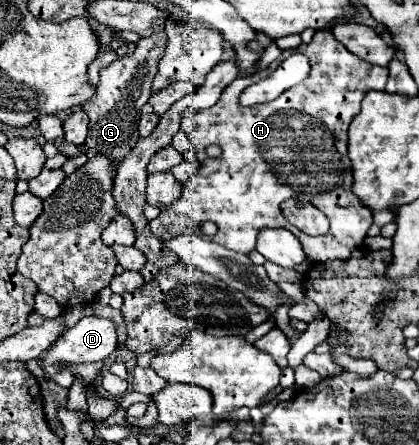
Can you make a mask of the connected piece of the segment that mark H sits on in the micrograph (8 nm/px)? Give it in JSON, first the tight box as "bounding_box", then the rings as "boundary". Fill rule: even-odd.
{"bounding_box":[148,32,388,262],"boundary":[[[316,32],[312,42],[300,44],[296,52],[306,54],[308,60],[312,62],[310,76],[302,84],[282,92],[276,100],[268,104],[248,106],[248,108],[242,106],[238,102],[238,96],[250,84],[250,80],[236,78],[232,84],[224,88],[220,100],[212,108],[204,112],[188,114],[194,124],[190,138],[192,138],[196,156],[200,160],[200,170],[194,176],[190,176],[190,180],[182,186],[182,196],[172,206],[166,206],[158,218],[148,222],[148,228],[158,240],[166,242],[172,236],[192,232],[192,228],[188,228],[188,216],[204,216],[204,220],[218,220],[218,234],[212,240],[242,254],[250,254],[256,248],[258,232],[268,226],[282,226],[292,230],[300,238],[304,252],[318,262],[326,262],[332,258],[346,260],[350,252],[362,244],[366,230],[372,226],[372,212],[368,212],[368,208],[364,208],[364,204],[360,204],[356,200],[356,194],[352,192],[352,164],[348,160],[348,142],[346,142],[348,124],[352,116],[360,112],[360,102],[366,96],[366,92],[384,90],[388,80],[388,68],[374,66],[370,62],[360,60],[358,56],[348,52],[338,40],[334,40],[330,32]],[[210,144],[216,144],[222,148],[222,154],[218,158],[210,158],[206,154],[204,148]],[[288,198],[312,200],[314,206],[322,210],[330,220],[328,234],[308,236],[298,228],[294,228],[280,210],[280,204]]]}

